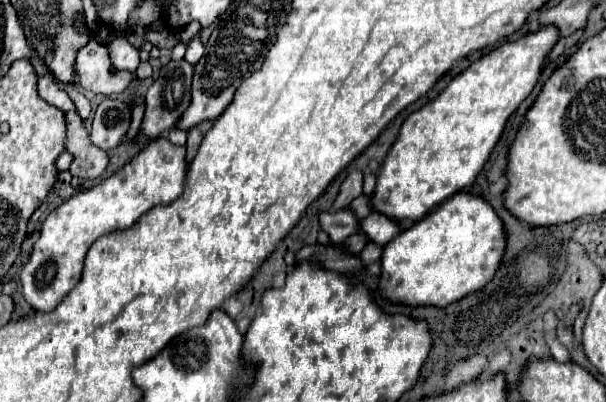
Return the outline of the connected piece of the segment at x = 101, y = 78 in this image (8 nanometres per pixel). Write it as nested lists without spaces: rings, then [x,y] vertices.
[[[90,42],[78,50],[76,74],[83,89],[105,96],[124,92],[132,82],[130,72],[116,70],[110,66],[110,56],[106,46],[96,42]]]

